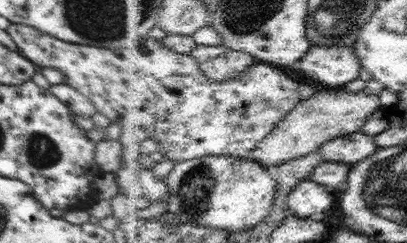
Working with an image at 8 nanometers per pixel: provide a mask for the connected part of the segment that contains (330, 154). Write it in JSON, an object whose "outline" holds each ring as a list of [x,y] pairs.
{"outline":[[[360,131],[336,140],[328,140],[320,152],[326,161],[344,162],[356,166],[372,156],[378,148],[376,136]]]}

